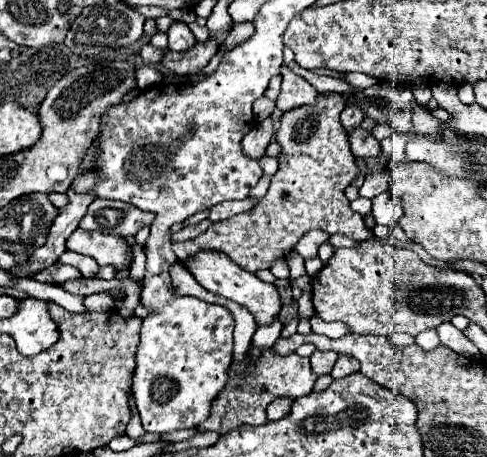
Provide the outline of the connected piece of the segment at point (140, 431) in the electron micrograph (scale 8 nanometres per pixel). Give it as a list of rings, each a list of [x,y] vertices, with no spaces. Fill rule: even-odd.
[[[135,415],[133,423],[127,425],[127,435],[129,435],[131,439],[135,439],[135,441],[141,441],[141,439],[143,439],[145,429],[143,429],[143,425],[141,425],[141,421],[139,421],[139,415]]]

